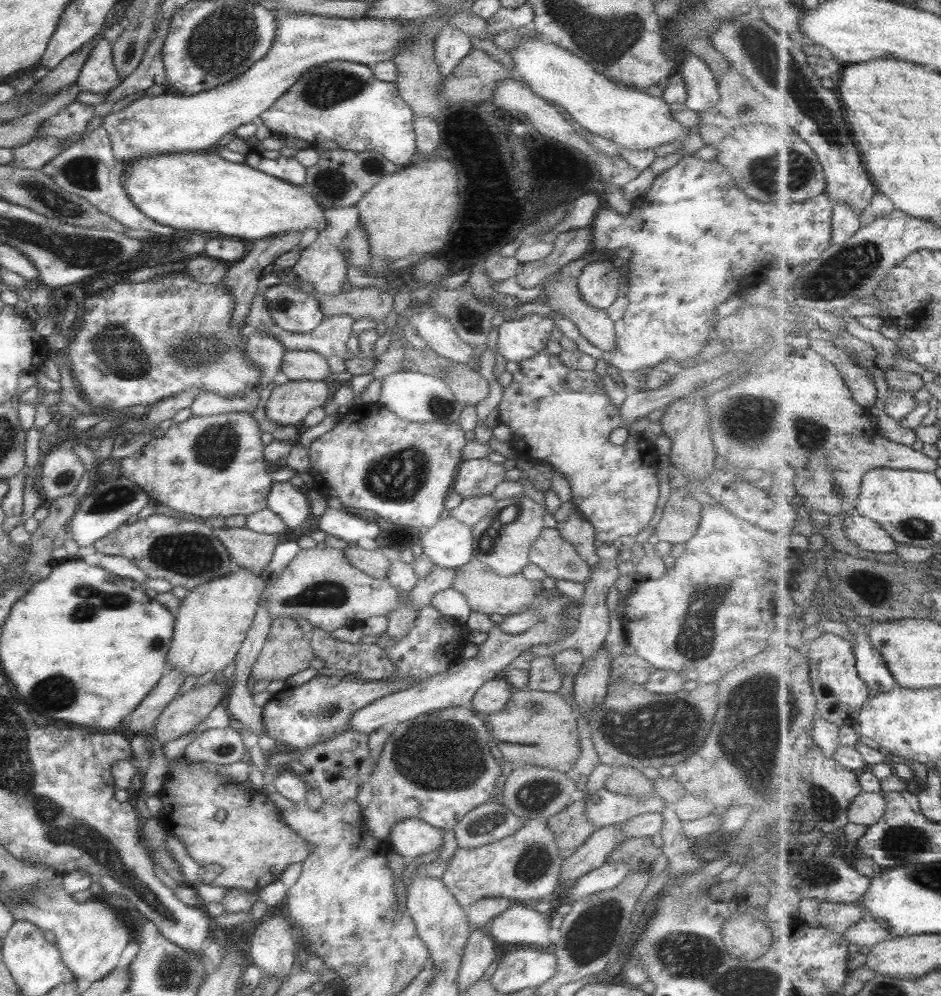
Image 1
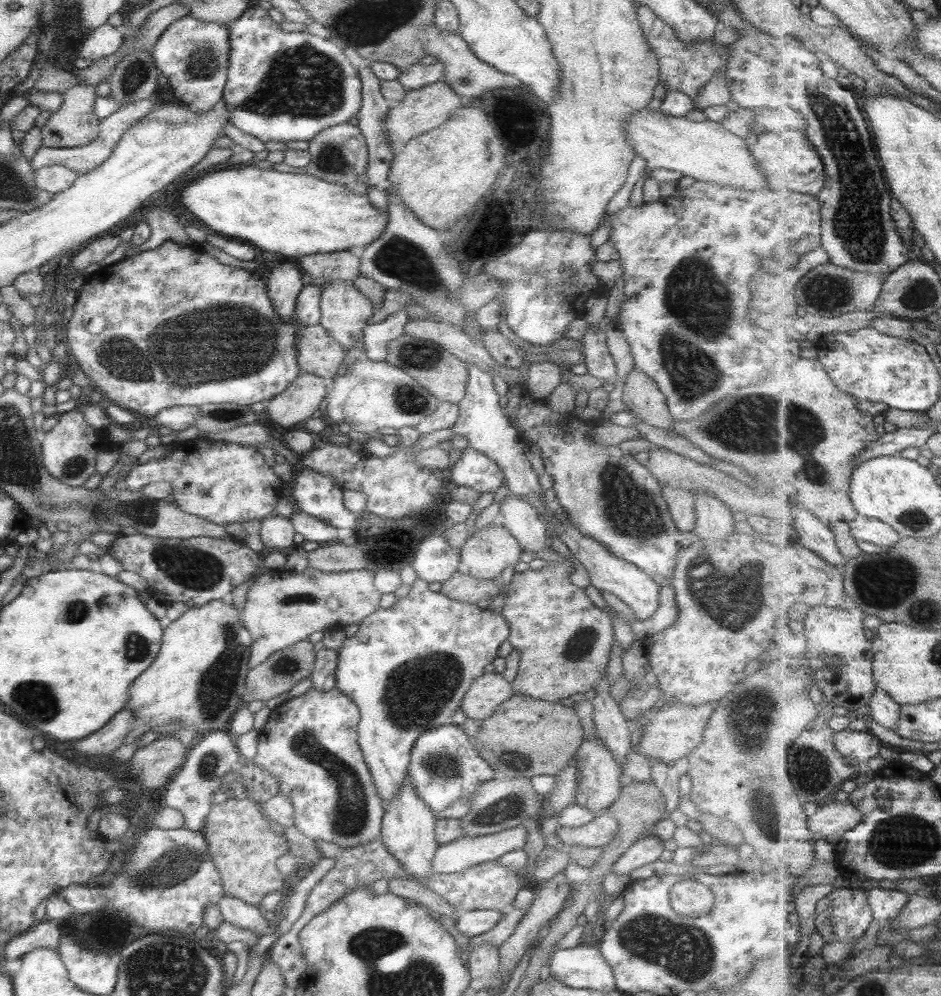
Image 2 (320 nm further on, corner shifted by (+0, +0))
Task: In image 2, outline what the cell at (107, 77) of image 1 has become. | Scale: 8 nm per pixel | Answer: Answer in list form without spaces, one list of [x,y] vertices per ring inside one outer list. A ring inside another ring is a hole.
[[[102,26],[90,31],[79,48],[79,58],[98,61],[100,58],[113,54],[124,40],[122,27]]]

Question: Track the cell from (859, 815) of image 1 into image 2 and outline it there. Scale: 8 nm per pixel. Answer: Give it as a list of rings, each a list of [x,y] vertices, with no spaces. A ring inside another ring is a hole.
[[[833,800],[825,805],[811,809],[808,828],[816,838],[827,838],[833,834],[843,834],[853,830],[863,820],[863,813],[849,803]]]

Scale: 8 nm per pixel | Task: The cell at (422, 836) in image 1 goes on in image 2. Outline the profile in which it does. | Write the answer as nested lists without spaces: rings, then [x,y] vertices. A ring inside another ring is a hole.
[[[416,579],[409,592],[395,604],[386,609],[378,608],[362,618],[353,636],[346,638],[336,650],[334,688],[347,695],[358,708],[356,743],[384,808],[407,776],[413,743],[432,727],[450,723],[468,686],[483,674],[487,664],[492,664],[499,645],[507,640],[510,631],[507,621],[498,612],[457,602],[439,592],[431,592],[427,586]]]

